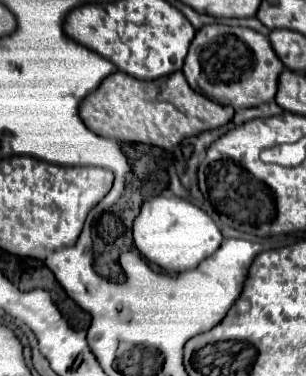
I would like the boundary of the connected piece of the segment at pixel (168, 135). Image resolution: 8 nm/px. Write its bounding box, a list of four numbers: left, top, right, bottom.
[80,71,234,149]

